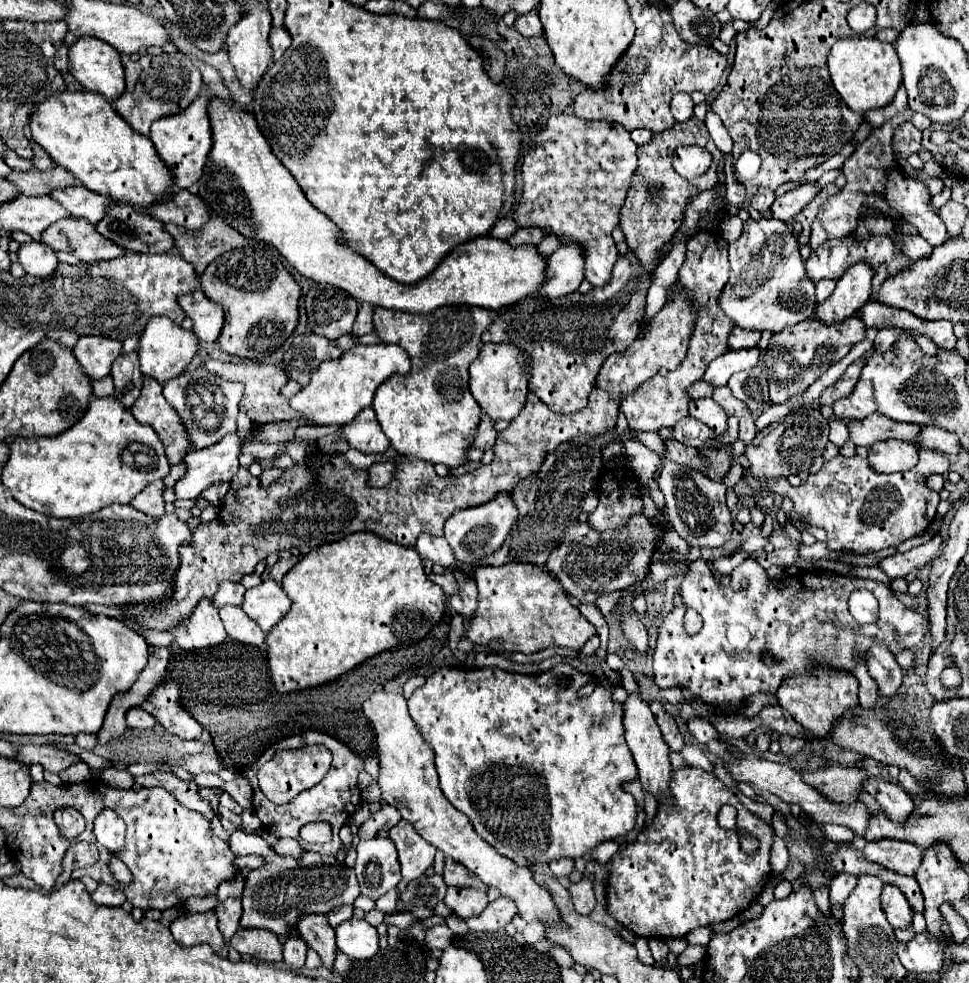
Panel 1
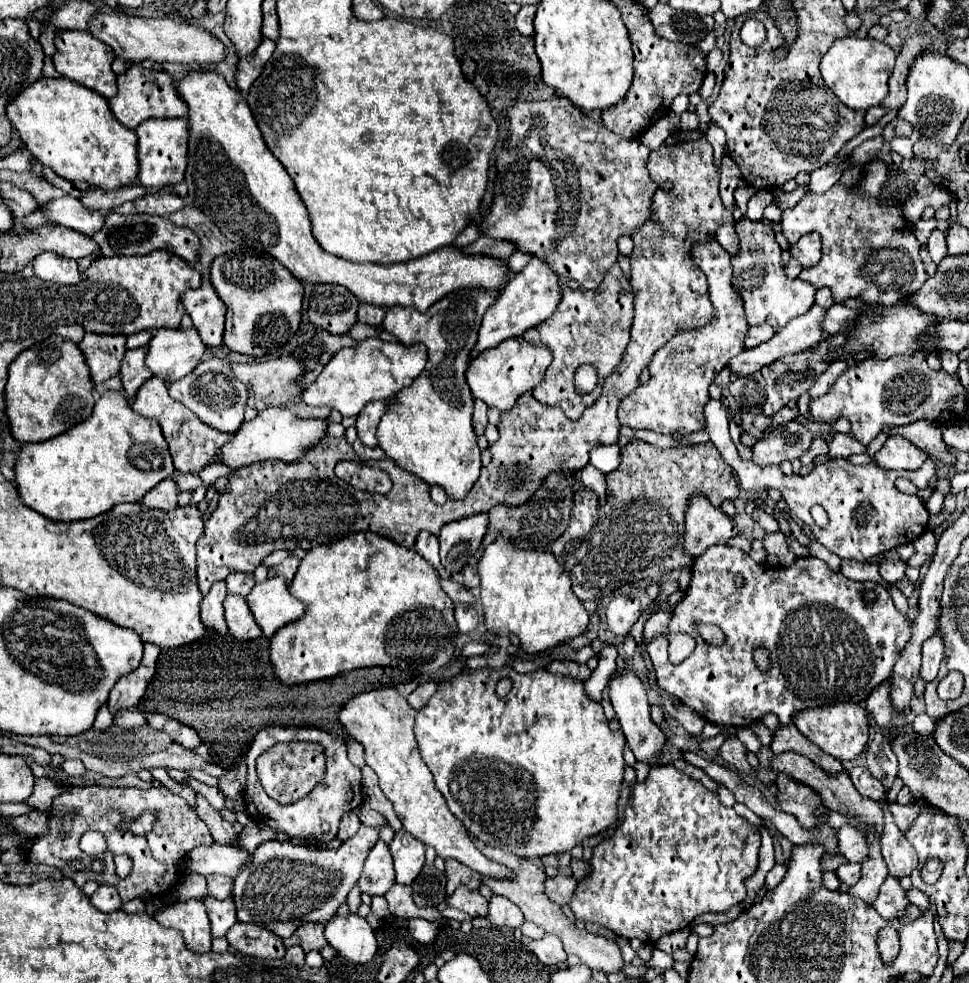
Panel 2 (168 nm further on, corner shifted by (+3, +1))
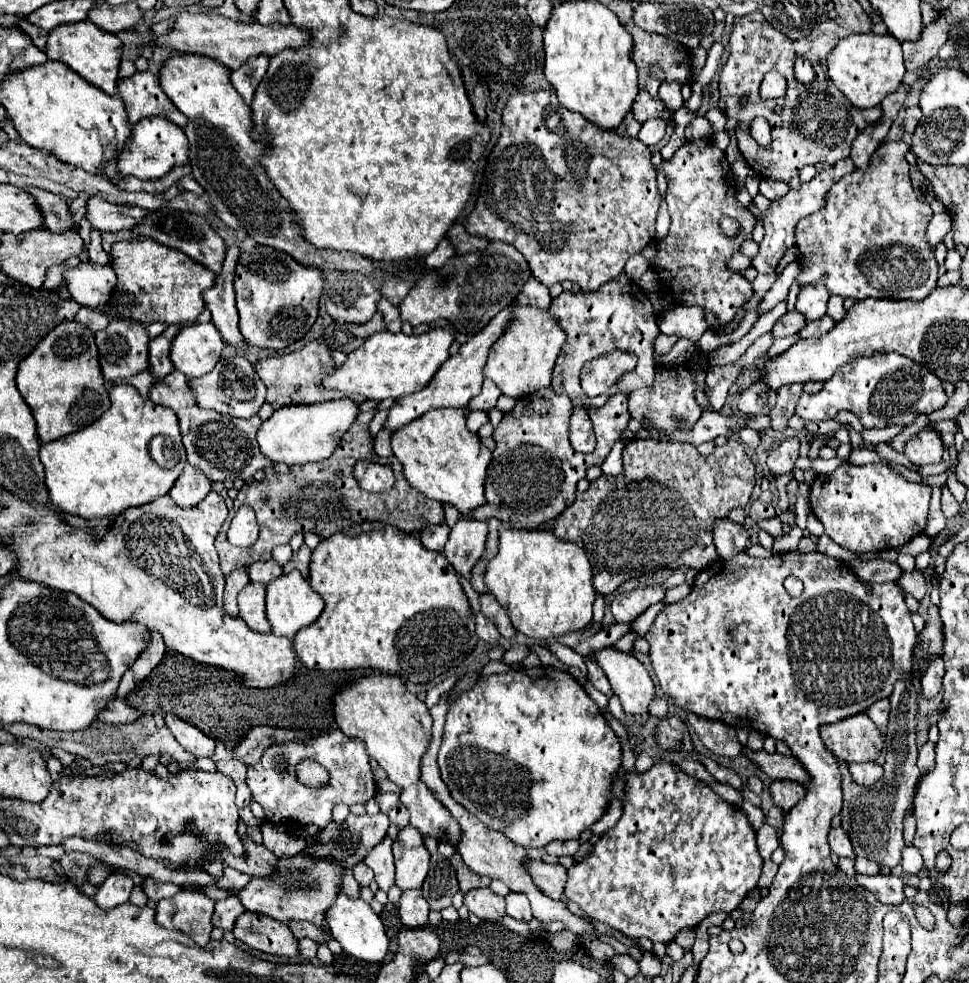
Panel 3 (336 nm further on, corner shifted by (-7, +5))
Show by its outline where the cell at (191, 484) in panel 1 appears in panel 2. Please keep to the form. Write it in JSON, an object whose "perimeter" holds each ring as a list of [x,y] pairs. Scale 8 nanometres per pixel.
{"perimeter":[[[267,408],[257,414],[251,422],[245,422],[233,440],[229,440],[221,448],[221,456],[225,466],[229,468],[241,468],[249,466],[259,460],[281,460],[281,462],[297,462],[301,456],[317,444],[327,432],[327,418],[297,418],[291,410],[287,408]]]}

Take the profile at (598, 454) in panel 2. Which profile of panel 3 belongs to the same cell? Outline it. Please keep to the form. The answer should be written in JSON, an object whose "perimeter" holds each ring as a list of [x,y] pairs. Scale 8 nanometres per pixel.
{"perimeter":[[[619,440],[619,444],[613,444],[611,452],[607,454],[605,462],[601,464],[603,474],[607,474],[607,476],[619,476],[623,472],[623,460],[621,460],[623,448],[625,448],[625,442],[623,440]]]}

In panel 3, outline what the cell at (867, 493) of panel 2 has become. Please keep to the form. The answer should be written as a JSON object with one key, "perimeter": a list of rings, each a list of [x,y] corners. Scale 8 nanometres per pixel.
{"perimeter":[[[843,462],[831,474],[819,474],[811,484],[811,510],[823,522],[825,534],[859,554],[901,548],[927,526],[931,486],[909,482],[885,464],[855,466]]]}

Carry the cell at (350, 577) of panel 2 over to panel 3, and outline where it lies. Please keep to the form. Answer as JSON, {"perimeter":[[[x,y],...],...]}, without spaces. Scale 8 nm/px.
{"perimeter":[[[363,524],[321,540],[313,550],[309,584],[325,600],[321,616],[293,638],[293,650],[309,670],[375,668],[425,684],[461,664],[479,640],[467,596],[445,556],[423,548],[417,536],[401,534],[387,524]]]}

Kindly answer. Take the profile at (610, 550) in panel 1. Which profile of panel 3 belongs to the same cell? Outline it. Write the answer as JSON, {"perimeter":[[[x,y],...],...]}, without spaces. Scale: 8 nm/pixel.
{"perimeter":[[[733,438],[725,446],[715,448],[707,458],[695,446],[683,442],[631,440],[623,450],[623,468],[625,472],[621,476],[599,476],[587,492],[577,492],[575,502],[559,516],[559,524],[553,528],[557,538],[575,542],[585,550],[593,568],[593,586],[603,596],[615,592],[635,576],[675,568],[671,560],[679,560],[679,566],[685,568],[707,568],[707,564],[717,560],[711,536],[713,518],[727,516],[733,508],[745,508],[755,488],[755,466],[743,444]]]}

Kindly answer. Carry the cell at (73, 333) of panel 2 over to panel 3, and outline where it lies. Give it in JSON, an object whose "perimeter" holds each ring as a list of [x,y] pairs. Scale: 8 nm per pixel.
{"perimeter":[[[81,308],[75,316],[75,320],[83,326],[87,326],[91,332],[99,332],[103,328],[107,328],[109,324],[109,318],[103,314],[103,312],[97,312],[97,310],[91,310],[91,308]]]}

